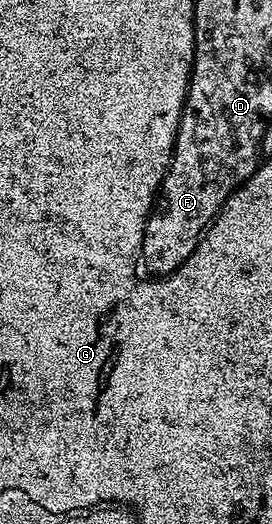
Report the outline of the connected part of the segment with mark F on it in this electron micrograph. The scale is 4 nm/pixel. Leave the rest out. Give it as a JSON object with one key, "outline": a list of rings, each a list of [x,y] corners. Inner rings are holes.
{"outline":[[[179,124],[171,163],[163,173],[161,199],[143,226],[142,261],[159,264],[158,275],[163,278],[177,271],[191,257],[203,233],[238,188],[235,184],[199,184],[199,152],[191,152],[191,124]]]}

